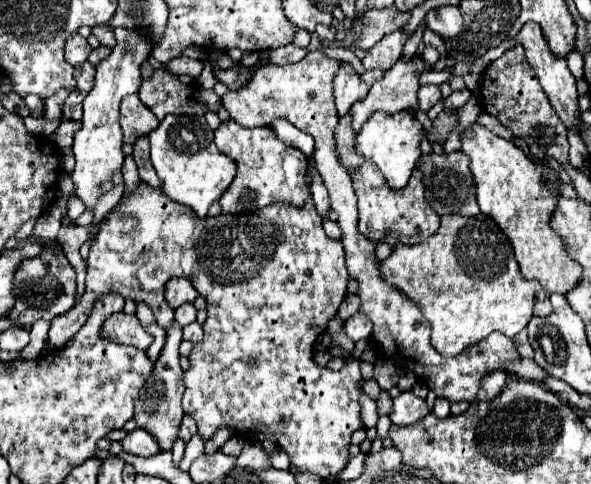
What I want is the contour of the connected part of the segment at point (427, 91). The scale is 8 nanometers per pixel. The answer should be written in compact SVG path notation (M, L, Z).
M421 86L419 88L419 110L421 112L427 112L431 106L435 106L437 102L441 100L441 90L439 86Z

